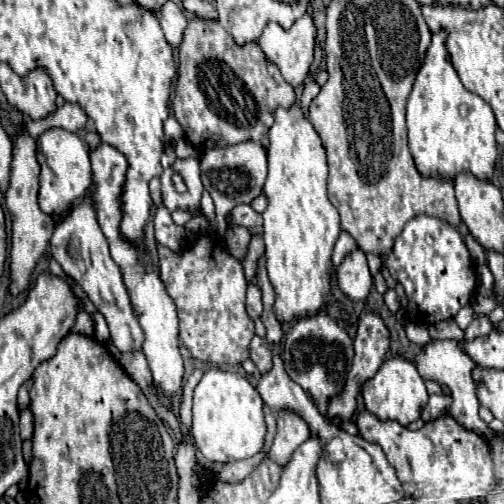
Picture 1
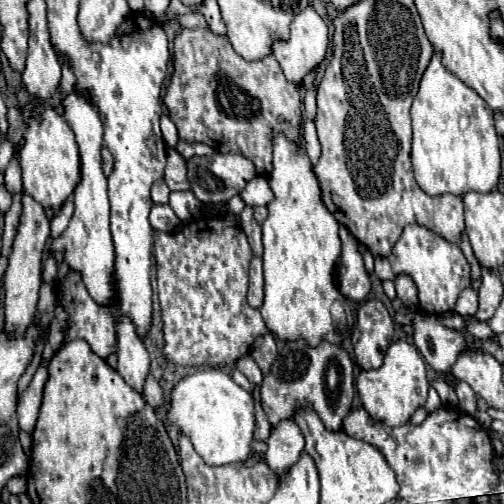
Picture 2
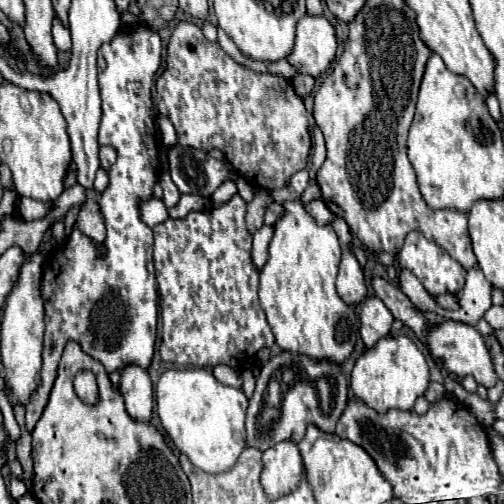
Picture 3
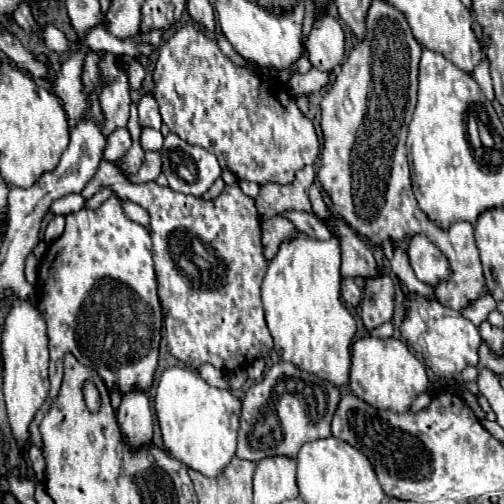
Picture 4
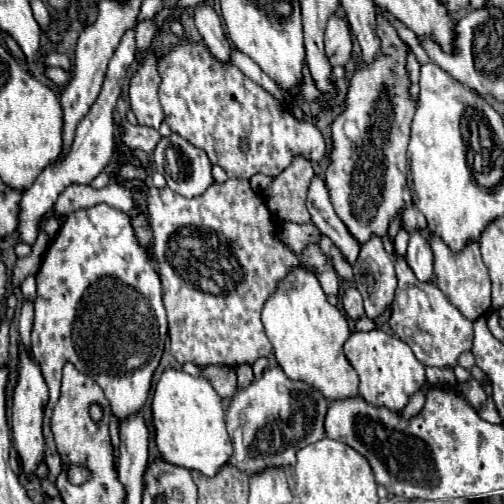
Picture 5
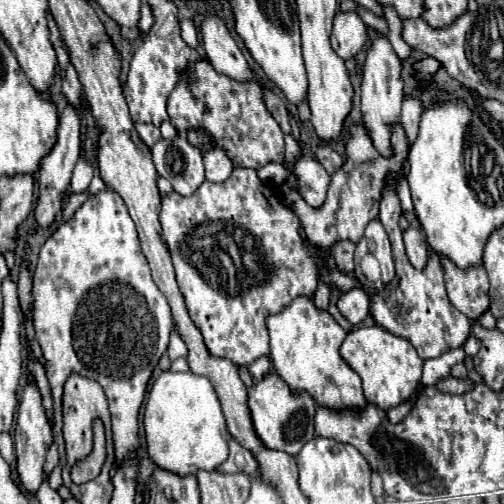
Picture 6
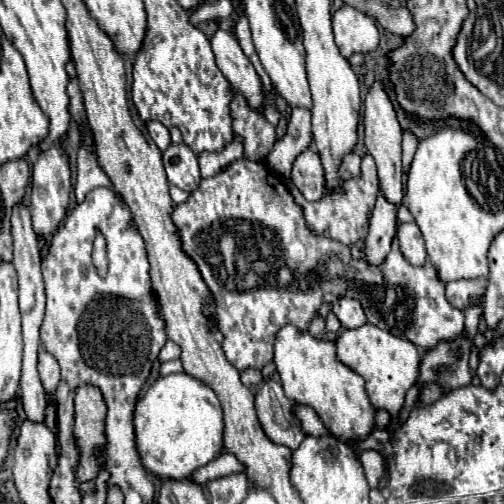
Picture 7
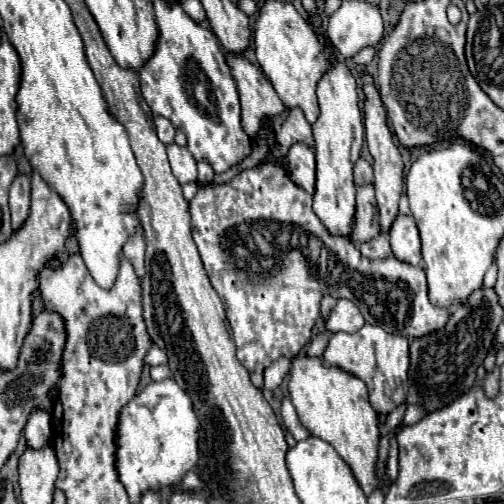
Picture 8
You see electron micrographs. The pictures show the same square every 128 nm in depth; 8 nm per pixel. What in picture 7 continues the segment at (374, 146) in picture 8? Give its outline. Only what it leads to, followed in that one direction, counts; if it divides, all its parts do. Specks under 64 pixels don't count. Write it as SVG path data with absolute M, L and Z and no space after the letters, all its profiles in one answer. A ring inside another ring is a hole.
M378 194L376 206L370 216L370 230L364 240L364 258L372 266L380 266L392 246L392 238L396 232L396 208Z

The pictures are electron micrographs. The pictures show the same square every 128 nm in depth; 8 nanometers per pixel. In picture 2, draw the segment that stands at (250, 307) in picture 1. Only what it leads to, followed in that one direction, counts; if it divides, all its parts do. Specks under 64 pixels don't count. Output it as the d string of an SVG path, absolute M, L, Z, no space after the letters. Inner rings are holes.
M252 258L250 262L250 288L248 288L248 304L252 308L260 308L264 302L264 276L262 276L262 260Z

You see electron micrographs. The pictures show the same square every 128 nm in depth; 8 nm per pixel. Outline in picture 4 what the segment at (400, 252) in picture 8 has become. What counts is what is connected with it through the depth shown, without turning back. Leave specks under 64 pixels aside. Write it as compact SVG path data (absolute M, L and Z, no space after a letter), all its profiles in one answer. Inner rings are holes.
M418 234L408 242L408 258L416 278L424 284L436 286L450 278L450 264L446 256L426 236Z

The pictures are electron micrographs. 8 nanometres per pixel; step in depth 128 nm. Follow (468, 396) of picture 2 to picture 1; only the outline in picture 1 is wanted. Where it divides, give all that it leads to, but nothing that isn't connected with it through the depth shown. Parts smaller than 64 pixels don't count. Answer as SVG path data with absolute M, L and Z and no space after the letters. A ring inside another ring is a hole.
M430 395L428 404L423 410L423 420L425 422L434 420L441 415L445 414L446 410L450 407L452 399L450 395Z

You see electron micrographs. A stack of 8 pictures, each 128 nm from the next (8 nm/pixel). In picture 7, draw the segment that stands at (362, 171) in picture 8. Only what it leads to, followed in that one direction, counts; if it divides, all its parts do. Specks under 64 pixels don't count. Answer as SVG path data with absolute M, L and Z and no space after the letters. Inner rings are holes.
M350 152L348 156L342 158L342 162L338 166L338 176L342 180L348 180L348 178L358 176L358 174L360 174L360 156L354 154L354 152Z

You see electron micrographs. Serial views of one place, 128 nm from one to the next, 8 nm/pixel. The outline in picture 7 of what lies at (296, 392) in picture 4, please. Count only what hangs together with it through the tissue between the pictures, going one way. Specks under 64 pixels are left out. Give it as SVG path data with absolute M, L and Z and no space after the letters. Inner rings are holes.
M274 378L266 380L256 392L256 412L266 436L290 450L296 450L306 438L294 408L296 402L284 396L280 382ZM222 452L216 460L212 460L210 464L198 468L194 474L192 474L192 480L196 480L198 484L204 484L208 480L214 480L214 478L220 478L220 476L228 476L232 472L244 472L244 464L230 452Z

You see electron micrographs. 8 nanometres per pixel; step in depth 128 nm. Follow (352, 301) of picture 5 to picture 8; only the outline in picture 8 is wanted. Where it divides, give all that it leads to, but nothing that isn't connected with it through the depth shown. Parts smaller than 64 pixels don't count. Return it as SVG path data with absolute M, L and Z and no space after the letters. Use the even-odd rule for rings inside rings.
M340 298L326 320L326 330L330 332L356 332L364 326L364 318L354 302Z

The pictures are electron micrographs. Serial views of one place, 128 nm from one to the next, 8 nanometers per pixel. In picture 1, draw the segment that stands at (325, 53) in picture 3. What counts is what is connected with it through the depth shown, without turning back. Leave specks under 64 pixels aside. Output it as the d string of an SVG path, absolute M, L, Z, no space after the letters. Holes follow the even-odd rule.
M304 14L300 20L294 22L294 26L290 30L284 30L280 24L276 22L270 22L258 44L266 56L266 60L274 66L278 66L280 74L284 76L284 80L290 84L290 86L300 86L304 82L304 78L308 76L308 70L310 70L310 64L314 60L314 40L316 40L316 26L312 22L312 18L308 14Z

